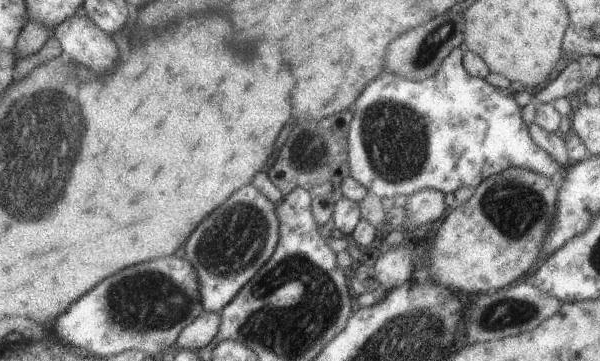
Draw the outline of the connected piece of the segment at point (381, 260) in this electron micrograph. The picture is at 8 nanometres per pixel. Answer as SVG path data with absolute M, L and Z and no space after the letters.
M410 240L395 247L382 249L373 264L379 284L389 291L395 286L410 281L415 254L416 248Z

